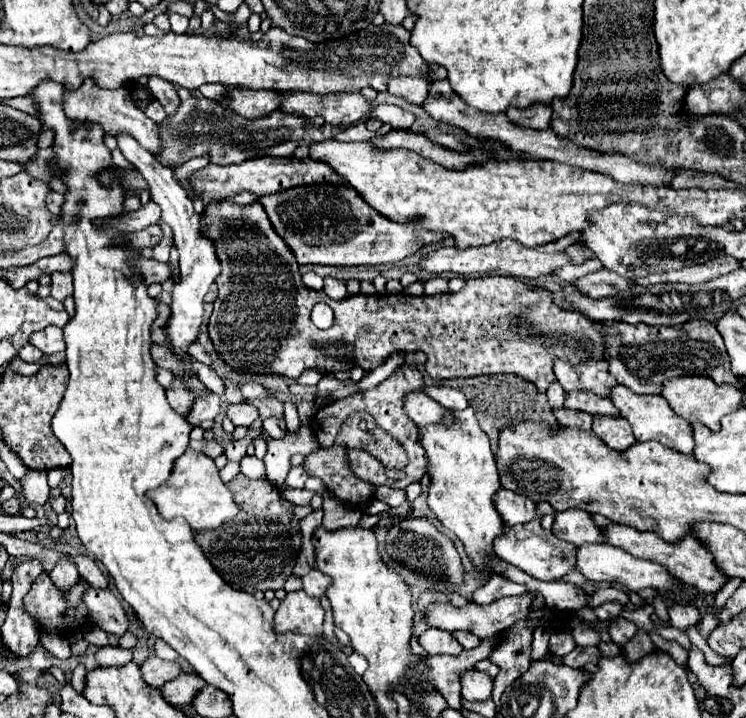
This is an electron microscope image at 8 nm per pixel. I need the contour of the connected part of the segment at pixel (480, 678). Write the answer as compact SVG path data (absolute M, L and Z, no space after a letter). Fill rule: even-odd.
M467 670L459 676L461 680L461 696L467 702L479 702L479 700L487 700L491 696L493 690L493 680L489 678L489 674L479 672L479 670Z

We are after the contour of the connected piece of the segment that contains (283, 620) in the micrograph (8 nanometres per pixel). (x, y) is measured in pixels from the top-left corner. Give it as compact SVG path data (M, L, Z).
M303 590L289 592L275 612L275 632L295 632L305 636L323 634L323 606L319 598L309 598Z

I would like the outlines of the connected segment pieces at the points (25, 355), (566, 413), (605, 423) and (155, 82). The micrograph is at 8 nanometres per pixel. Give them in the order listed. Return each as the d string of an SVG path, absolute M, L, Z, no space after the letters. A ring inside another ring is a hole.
M27 344L27 346L21 348L21 352L19 352L17 356L19 356L23 362L37 362L43 354L41 354L41 350L37 350L35 346L29 346L29 344Z
M555 408L553 410L557 422L565 428L583 428L591 430L591 414L581 410L569 410L569 408Z
M593 416L593 430L613 450L625 450L635 444L633 430L623 416Z
M149 78L149 84L147 84L147 86L149 86L149 90L151 90L153 98L155 98L155 100L159 100L163 106L179 102L177 88L175 88L173 84L169 84L169 82L161 80L161 78Z

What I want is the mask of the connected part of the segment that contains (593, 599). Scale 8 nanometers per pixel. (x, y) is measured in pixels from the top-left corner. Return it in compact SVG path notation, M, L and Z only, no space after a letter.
M612 586L607 589L598 590L589 598L590 606L595 608L608 601L618 601L625 606L629 602L629 597L622 590Z

